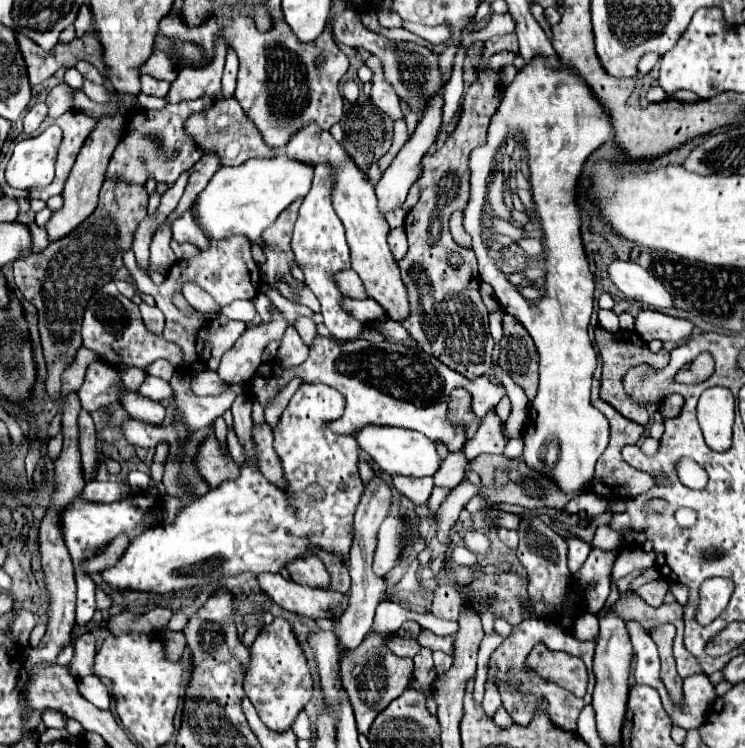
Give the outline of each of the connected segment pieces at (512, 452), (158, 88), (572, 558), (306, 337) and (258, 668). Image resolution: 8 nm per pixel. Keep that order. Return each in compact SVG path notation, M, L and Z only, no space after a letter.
M511 439L507 445L505 445L505 457L521 457L523 453L523 439Z
M141 75L141 93L153 97L165 97L169 93L169 83L153 79L151 75Z
M565 539L569 545L569 571L575 573L587 559L591 547L581 539Z
M299 317L297 323L295 323L295 329L297 329L297 333L301 335L301 339L303 339L307 345L313 343L313 337L317 335L317 325L315 325L311 319Z
M275 617L251 645L251 665L245 675L245 693L255 705L261 721L273 729L289 729L297 713L313 695L313 677L309 671L307 657L297 641L291 623L283 617Z

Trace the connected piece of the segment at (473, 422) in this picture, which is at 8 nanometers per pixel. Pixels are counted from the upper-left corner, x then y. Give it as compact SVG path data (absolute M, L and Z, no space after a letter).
M455 389L453 391L453 397L449 401L449 419L451 421L459 421L459 423L465 423L467 425L467 437L471 437L475 431L477 431L477 417L473 417L473 411L471 411L471 397L465 389Z

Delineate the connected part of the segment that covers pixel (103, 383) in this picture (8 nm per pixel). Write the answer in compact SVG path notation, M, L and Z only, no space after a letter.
M103 361L93 363L87 369L81 389L77 391L82 409L91 413L105 405L115 403L119 399L119 393L117 393L119 381L121 377L111 365L105 365Z

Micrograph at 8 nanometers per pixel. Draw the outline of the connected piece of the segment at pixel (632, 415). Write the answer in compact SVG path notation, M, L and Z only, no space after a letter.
M595 327L595 341L597 341L597 347L599 347L599 353L601 353L601 361L603 361L603 377L601 377L601 399L607 401L609 405L613 405L623 417L639 423L639 425L647 425L649 423L649 413L647 409L633 401L625 389L623 389L623 377L629 369L641 365L641 363L647 363L649 367L653 369L663 369L667 363L669 363L669 351L667 349L661 349L659 353L651 353L649 347L633 333L633 331L617 331L617 333L609 333L601 327Z

